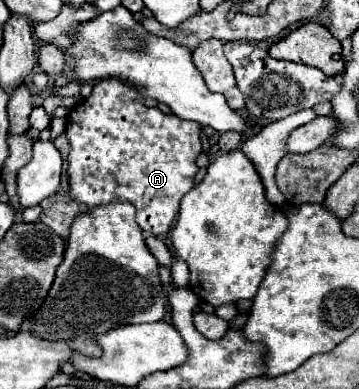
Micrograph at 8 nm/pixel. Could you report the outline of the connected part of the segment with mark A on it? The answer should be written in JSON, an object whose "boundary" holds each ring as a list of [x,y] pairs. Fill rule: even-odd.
{"boundary":[[[109,78],[109,80],[101,80],[93,86],[93,92],[89,98],[81,100],[79,104],[75,104],[69,114],[67,114],[67,128],[65,128],[65,134],[69,138],[69,144],[71,144],[71,154],[67,158],[69,162],[69,168],[67,168],[67,180],[69,180],[69,196],[71,200],[75,202],[81,202],[81,204],[87,204],[89,208],[93,206],[103,206],[103,204],[111,204],[111,202],[131,202],[135,208],[137,208],[137,224],[141,226],[143,232],[149,232],[149,234],[155,234],[155,236],[163,236],[171,230],[177,214],[179,214],[179,200],[193,188],[193,178],[199,170],[197,166],[197,156],[203,152],[201,148],[201,124],[193,124],[193,122],[187,122],[187,120],[181,120],[173,114],[163,114],[159,108],[149,108],[147,104],[143,104],[143,100],[139,98],[137,92],[131,92],[135,90],[131,84],[123,84],[123,80],[117,80],[117,78]]]}

